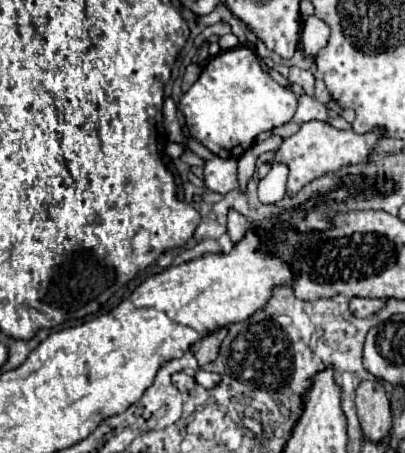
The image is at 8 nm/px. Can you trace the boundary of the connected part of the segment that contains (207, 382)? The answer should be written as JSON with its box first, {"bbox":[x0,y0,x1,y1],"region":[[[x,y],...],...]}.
{"bbox":[196,370,220,388],"region":[[[198,370],[196,372],[196,382],[204,388],[214,388],[220,384],[220,376],[216,372],[210,372],[210,370]]]}

